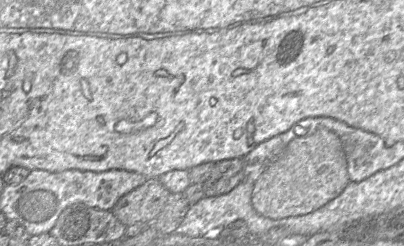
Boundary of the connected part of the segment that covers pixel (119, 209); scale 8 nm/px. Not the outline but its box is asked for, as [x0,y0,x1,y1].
[111,178,170,225]

